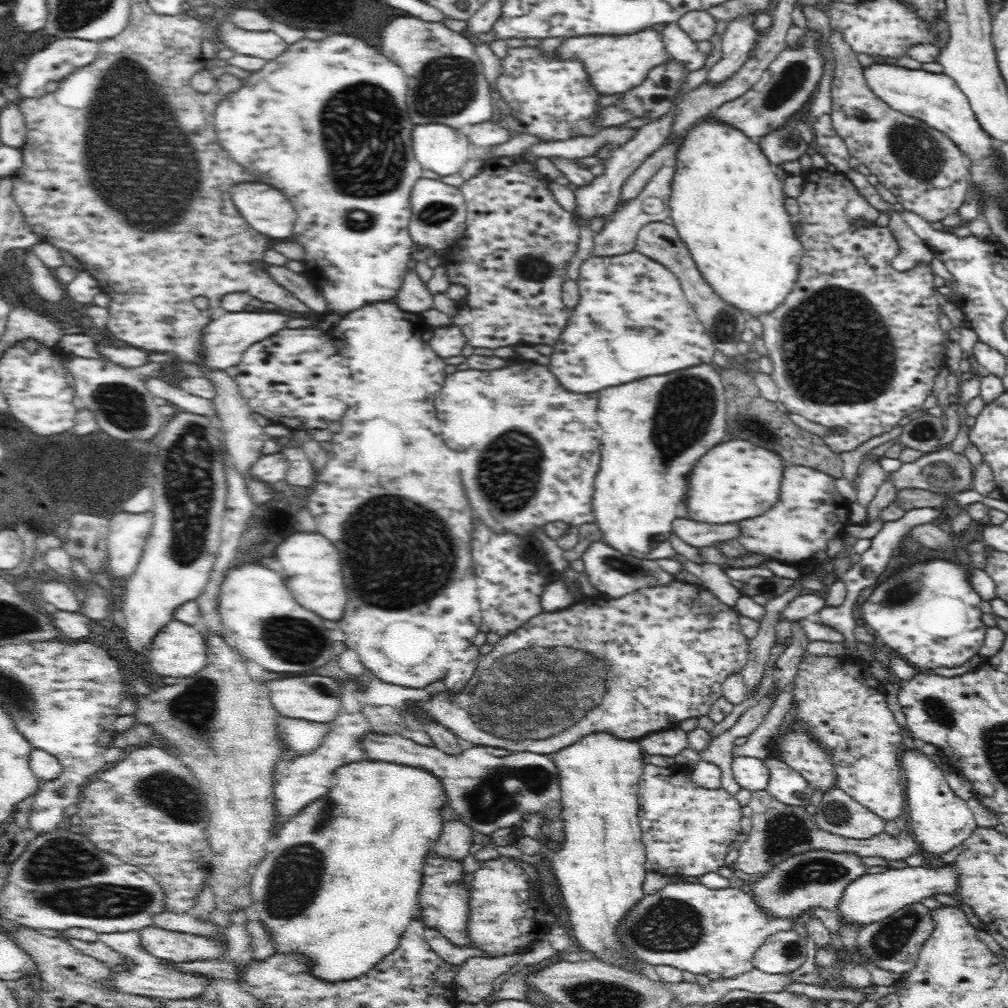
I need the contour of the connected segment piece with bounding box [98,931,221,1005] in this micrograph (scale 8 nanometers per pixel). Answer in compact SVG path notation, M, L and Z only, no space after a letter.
M140 931L102 933L98 935L98 938L116 952L119 952L121 956L126 956L133 962L132 968L117 972L109 982L111 986L115 986L122 992L144 997L163 998L166 1001L174 1000L186 1005L190 1001L201 997L210 983L221 980L215 978L215 976L196 975L196 972L177 970L174 962L150 954L150 951L143 947Z

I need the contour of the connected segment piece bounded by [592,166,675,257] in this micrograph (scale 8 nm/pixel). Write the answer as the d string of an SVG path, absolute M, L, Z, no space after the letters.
M664 166L656 172L656 175L644 186L637 198L628 200L620 205L620 208L610 215L602 230L593 232L594 246L592 246L592 256L618 256L629 253L637 248L637 238L639 230L652 222L668 222L668 210L671 200L672 184L675 170Z

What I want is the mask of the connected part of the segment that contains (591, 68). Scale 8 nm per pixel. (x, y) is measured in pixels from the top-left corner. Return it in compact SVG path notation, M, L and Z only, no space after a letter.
M648 28L628 36L579 36L567 38L559 46L568 54L559 54L564 60L566 56L580 56L584 64L588 64L588 76L592 76L592 84L600 88L600 95L622 94L631 88L638 87L646 80L648 72L670 57L665 49L660 32Z

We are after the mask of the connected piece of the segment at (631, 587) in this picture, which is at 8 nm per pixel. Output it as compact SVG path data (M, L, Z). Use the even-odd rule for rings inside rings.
M600 541L590 544L590 548L584 552L582 560L584 560L584 568L588 572L590 582L603 594L614 597L614 599L642 589L640 586L644 586L644 584L660 586L662 580L664 580L664 584L670 584L672 580L676 580L674 574L666 572L656 560L644 560L632 555L621 554L615 548L605 546Z

